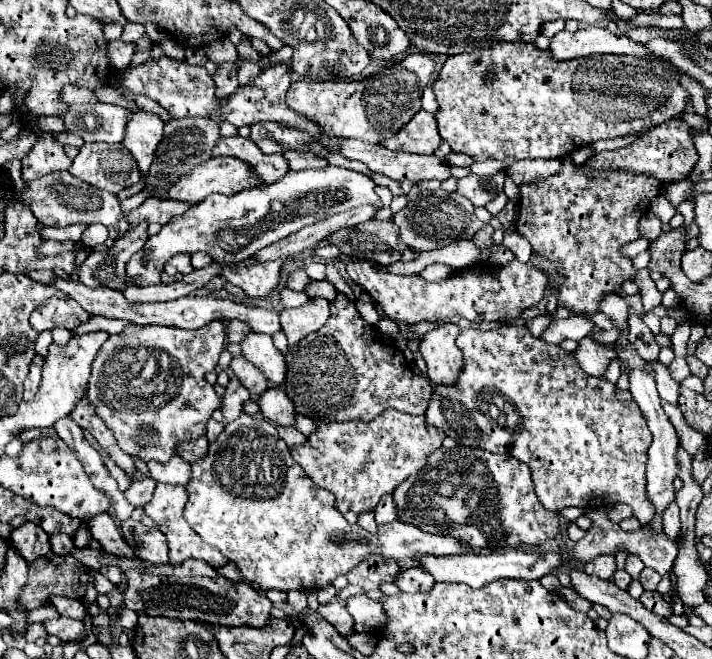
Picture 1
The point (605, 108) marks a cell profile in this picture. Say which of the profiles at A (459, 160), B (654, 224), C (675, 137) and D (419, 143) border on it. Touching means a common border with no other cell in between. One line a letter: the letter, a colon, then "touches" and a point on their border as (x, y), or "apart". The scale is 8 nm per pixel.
A: touches (465, 154)
B: apart
C: touches (658, 124)
D: touches (437, 127)

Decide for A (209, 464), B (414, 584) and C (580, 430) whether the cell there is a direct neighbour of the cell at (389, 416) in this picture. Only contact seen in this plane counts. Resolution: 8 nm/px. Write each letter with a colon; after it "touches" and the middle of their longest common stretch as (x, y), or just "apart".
A: touches (322, 487)
B: apart
C: touches (434, 426)

